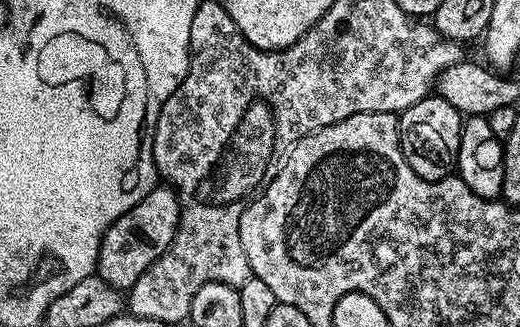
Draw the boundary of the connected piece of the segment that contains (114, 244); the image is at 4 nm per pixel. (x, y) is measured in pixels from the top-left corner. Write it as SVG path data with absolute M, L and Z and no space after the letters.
M155 186L145 197L129 208L127 214L116 217L108 225L97 250L96 275L115 289L128 290L135 286L139 274L147 270L171 246L177 233L181 207L177 194L168 186Z

